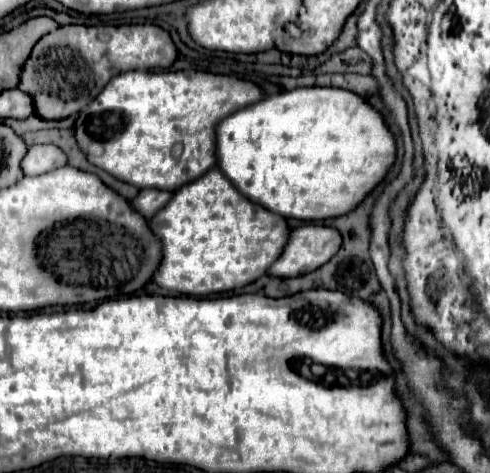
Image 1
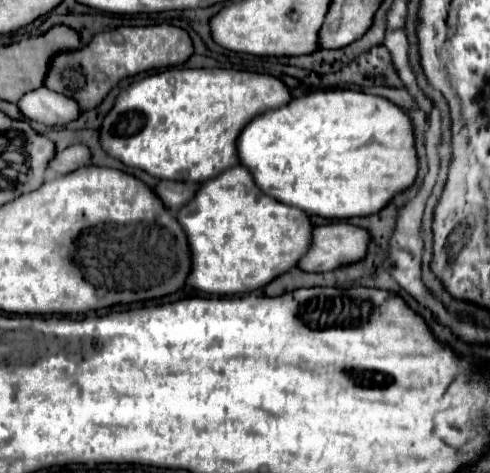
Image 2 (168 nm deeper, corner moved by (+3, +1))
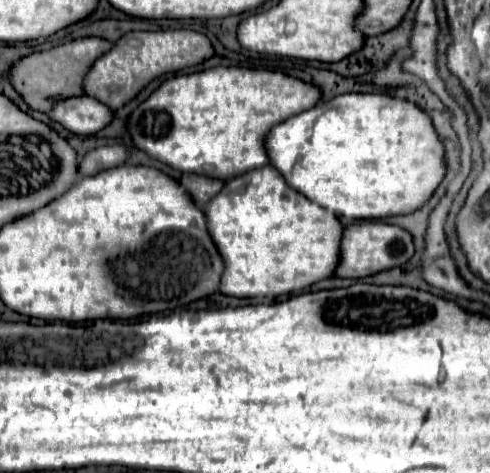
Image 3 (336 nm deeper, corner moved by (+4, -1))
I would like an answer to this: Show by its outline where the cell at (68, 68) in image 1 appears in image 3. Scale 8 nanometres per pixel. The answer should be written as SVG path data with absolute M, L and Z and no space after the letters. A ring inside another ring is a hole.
M191 29L157 31L157 33L131 31L131 33L125 33L117 43L113 43L111 51L101 55L93 63L93 69L87 71L83 79L83 89L85 89L85 95L95 97L97 101L105 103L111 109L119 109L155 77L199 65L211 55L213 55L213 47L209 39Z

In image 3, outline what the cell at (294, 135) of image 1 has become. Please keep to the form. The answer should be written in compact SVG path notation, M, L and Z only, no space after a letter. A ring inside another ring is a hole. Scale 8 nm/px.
M347 93L317 103L269 129L263 147L269 165L283 175L291 189L347 219L383 219L411 213L433 195L445 175L443 145L427 113L405 99L375 93Z

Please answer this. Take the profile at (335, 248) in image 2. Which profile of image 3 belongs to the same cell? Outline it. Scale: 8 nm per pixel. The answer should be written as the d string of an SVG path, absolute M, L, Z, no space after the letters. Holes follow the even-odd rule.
M355 223L343 229L339 261L333 273L335 277L361 279L379 273L383 269L391 269L395 265L403 265L409 261L411 255L413 255L411 235L401 227L387 225L387 223Z

